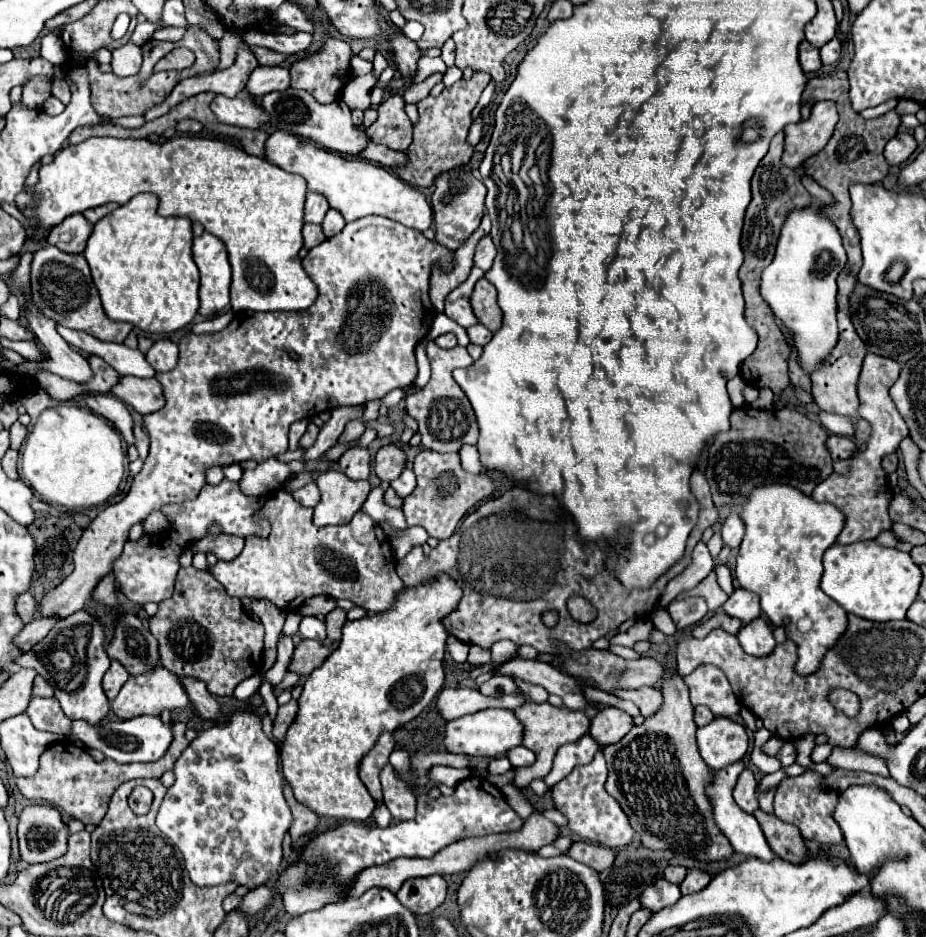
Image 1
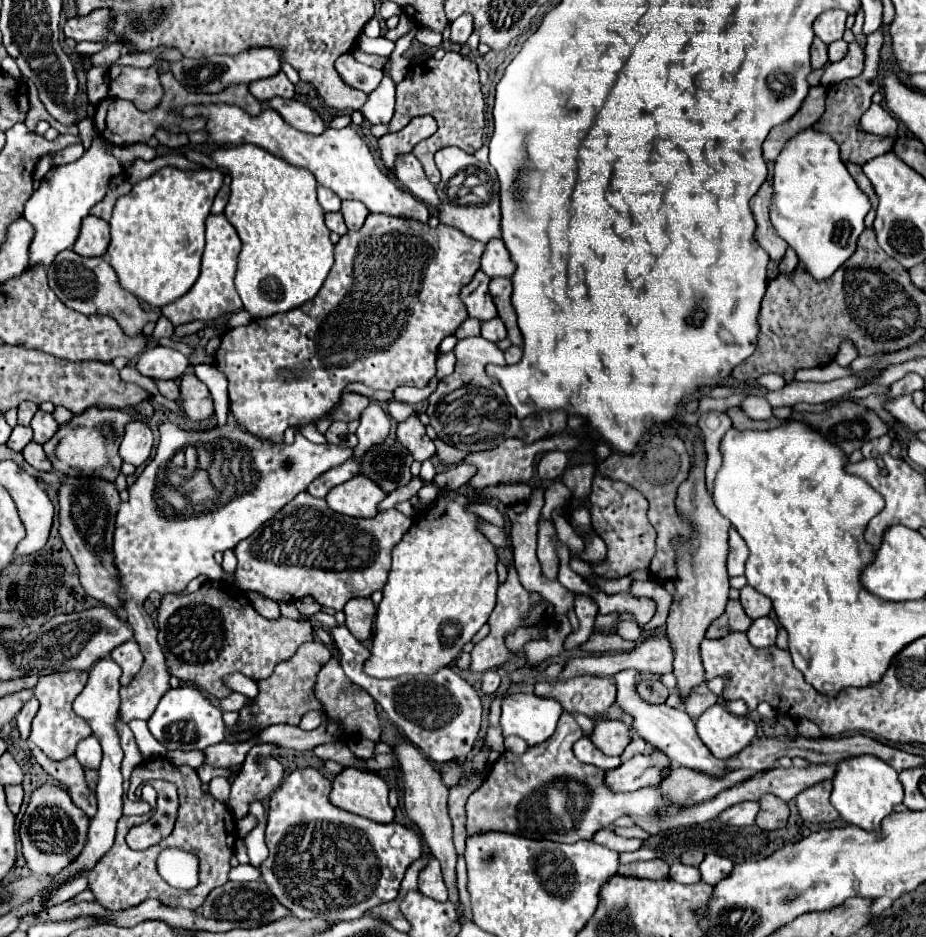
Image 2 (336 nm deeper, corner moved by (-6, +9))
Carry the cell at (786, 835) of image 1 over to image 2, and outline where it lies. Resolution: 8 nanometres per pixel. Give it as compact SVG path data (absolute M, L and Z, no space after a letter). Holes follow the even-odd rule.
M767 795L759 799L759 813L757 813L757 821L755 825L759 829L765 831L775 831L787 825L787 817L789 817L789 807L783 799L775 797L775 795Z

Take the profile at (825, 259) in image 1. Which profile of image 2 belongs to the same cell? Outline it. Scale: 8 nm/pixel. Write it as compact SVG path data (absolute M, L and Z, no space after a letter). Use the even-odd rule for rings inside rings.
M807 127L803 133L797 133L787 141L787 147L779 153L773 167L773 205L771 205L771 221L779 233L797 253L799 261L805 263L807 271L817 279L831 277L853 253L859 235L863 233L865 225L863 219L871 209L869 197L859 189L855 179L845 169L839 157L839 145L829 137L829 133L819 133L813 127Z

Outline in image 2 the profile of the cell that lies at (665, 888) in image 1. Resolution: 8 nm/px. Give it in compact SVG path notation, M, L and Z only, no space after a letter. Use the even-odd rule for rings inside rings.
M673 863L673 865L671 865L671 873L669 873L669 877L671 877L673 881L677 881L677 883L685 883L685 885L701 881L701 873L699 873L699 869L697 869L697 867L683 865L683 863Z

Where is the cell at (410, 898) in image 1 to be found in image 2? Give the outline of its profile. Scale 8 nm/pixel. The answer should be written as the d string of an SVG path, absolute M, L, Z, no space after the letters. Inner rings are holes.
M431 857L427 867L419 873L419 891L435 901L447 901L447 885L443 881L441 865L435 857Z

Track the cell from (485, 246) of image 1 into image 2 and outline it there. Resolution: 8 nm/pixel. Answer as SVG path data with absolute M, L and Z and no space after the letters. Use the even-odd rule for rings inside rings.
M501 239L487 243L487 249L481 257L481 271L491 279L511 277L511 273L515 273L515 263L511 261L511 255L507 253L507 247Z

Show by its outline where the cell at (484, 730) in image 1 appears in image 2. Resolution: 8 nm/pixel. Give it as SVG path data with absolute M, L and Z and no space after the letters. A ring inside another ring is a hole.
M509 693L503 699L503 735L519 735L527 745L541 745L557 727L563 707L555 699L527 693Z

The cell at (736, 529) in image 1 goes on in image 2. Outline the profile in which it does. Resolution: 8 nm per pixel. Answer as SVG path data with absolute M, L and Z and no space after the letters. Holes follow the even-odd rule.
M731 529L731 531L729 531L729 557L727 557L729 577L743 575L747 555L749 555L749 551L747 551L745 541L739 537L739 533L737 533L735 529Z

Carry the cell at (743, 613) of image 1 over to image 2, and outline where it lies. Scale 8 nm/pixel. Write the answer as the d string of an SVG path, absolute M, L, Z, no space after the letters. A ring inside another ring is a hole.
M745 585L741 589L741 605L745 609L745 613L751 617L751 619L759 619L763 615L769 615L771 611L771 599L757 593L755 589L751 589L751 585Z

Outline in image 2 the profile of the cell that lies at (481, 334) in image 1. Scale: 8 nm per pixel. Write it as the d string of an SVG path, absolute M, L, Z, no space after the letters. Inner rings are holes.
M495 317L495 319L485 321L481 325L481 337L485 337L487 341L495 341L497 343L497 341L501 341L501 339L507 337L507 329L505 329L503 321L499 317Z

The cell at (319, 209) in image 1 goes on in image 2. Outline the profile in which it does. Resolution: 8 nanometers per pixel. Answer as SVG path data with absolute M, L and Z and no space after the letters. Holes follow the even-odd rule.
M317 187L317 193L319 193L319 203L325 211L339 211L341 209L341 199L327 187Z

